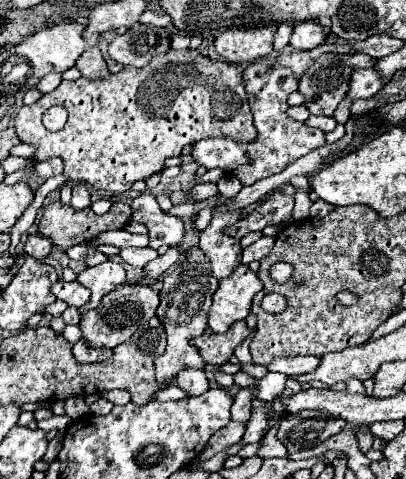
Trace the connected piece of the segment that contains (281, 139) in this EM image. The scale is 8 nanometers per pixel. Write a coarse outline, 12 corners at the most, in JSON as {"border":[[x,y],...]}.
{"border":[[276,58],[246,66],[258,138],[208,138],[192,156],[242,186],[282,172],[326,144],[288,116],[298,90]]}

